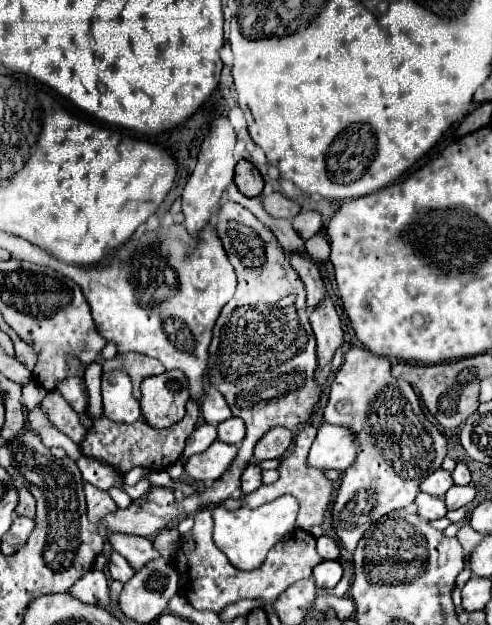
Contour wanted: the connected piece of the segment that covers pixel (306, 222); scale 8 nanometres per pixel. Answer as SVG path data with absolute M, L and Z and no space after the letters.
M301 211L293 219L293 229L301 239L309 239L321 229L321 215L317 211Z

